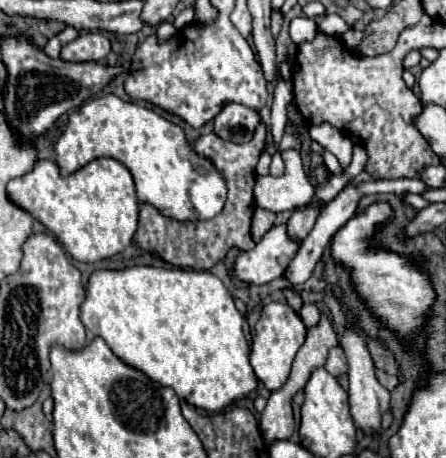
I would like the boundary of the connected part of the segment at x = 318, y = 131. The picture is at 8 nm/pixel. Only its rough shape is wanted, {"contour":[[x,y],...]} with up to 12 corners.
{"contour":[[328,123],[310,127],[312,141],[350,165],[354,143]]}

